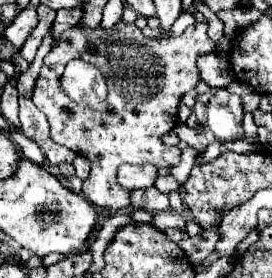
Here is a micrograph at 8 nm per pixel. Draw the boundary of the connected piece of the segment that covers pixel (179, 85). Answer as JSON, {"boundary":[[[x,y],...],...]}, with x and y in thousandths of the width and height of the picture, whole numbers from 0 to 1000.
{"boundary":[[[438,76],[401,112],[408,140],[379,133],[371,162],[349,162],[349,191],[401,198],[401,219],[445,219],[445,205],[423,205],[452,198],[430,191],[430,155],[438,140],[460,147],[467,270],[423,277],[423,241],[364,241],[364,255],[379,255],[401,299],[415,299],[415,313],[401,313],[393,356],[364,371],[364,385],[290,385],[290,371],[261,371],[261,356],[232,342],[232,313],[217,313],[217,270],[246,219],[261,219],[261,205],[246,205],[246,155],[232,155],[239,126],[246,119],[224,119],[217,147],[158,219],[151,270],[121,320],[121,371],[173,414],[173,435],[188,450],[188,500],[327,572],[335,615],[327,644],[305,651],[305,709],[357,745],[460,752],[478,737],[478,705],[474,683],[430,658],[430,608],[445,586],[563,586],[577,601],[658,586],[665,536],[607,529],[592,493],[658,442],[658,363],[688,327],[717,320],[739,284],[724,248],[724,205],[739,191],[783,183],[783,147],[761,126],[761,83],[717,83],[651,133],[548,140],[496,90]]]}

